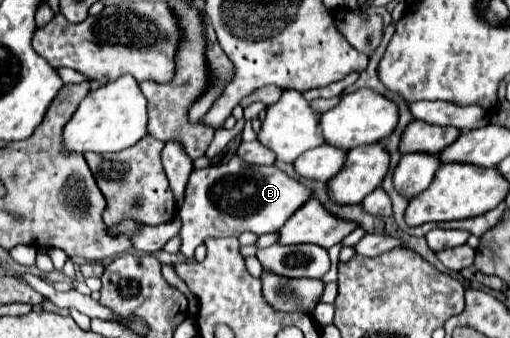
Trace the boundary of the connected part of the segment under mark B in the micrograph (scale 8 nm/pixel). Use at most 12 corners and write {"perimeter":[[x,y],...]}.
{"perimeter":[[275,166],[193,170],[181,254],[277,232],[311,192]]}

